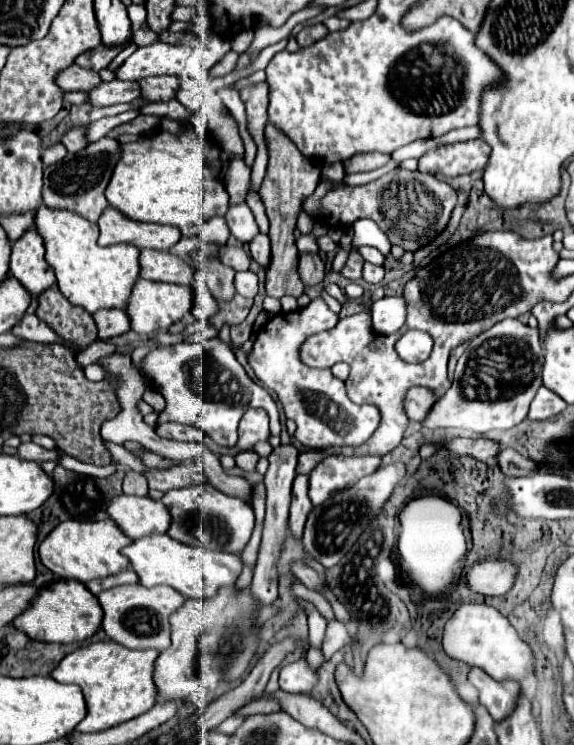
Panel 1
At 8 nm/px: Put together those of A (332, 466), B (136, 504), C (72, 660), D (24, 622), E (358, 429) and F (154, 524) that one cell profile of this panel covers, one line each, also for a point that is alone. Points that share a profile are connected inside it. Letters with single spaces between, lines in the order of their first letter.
A
B F
C
D
E

